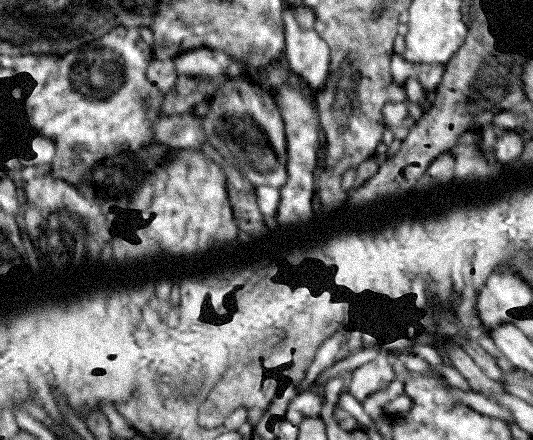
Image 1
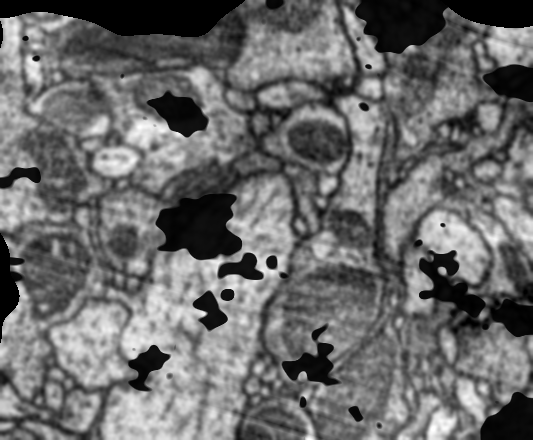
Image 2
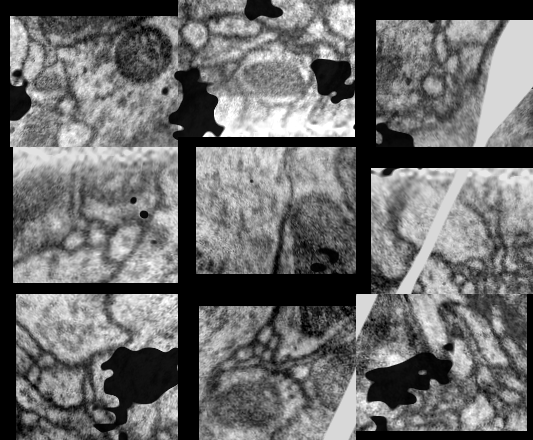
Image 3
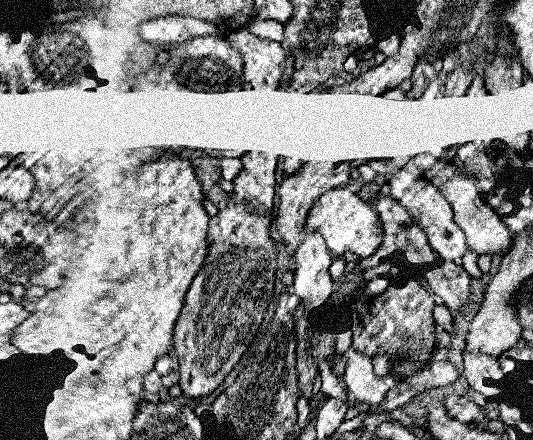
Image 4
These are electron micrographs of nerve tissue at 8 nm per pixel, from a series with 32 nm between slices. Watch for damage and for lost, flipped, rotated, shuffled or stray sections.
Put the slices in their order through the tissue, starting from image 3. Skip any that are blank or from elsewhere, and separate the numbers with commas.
3, 1, 4, 2

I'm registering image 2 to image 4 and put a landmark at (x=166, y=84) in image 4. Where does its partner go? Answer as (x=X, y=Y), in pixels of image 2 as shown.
(x=282, y=146)

